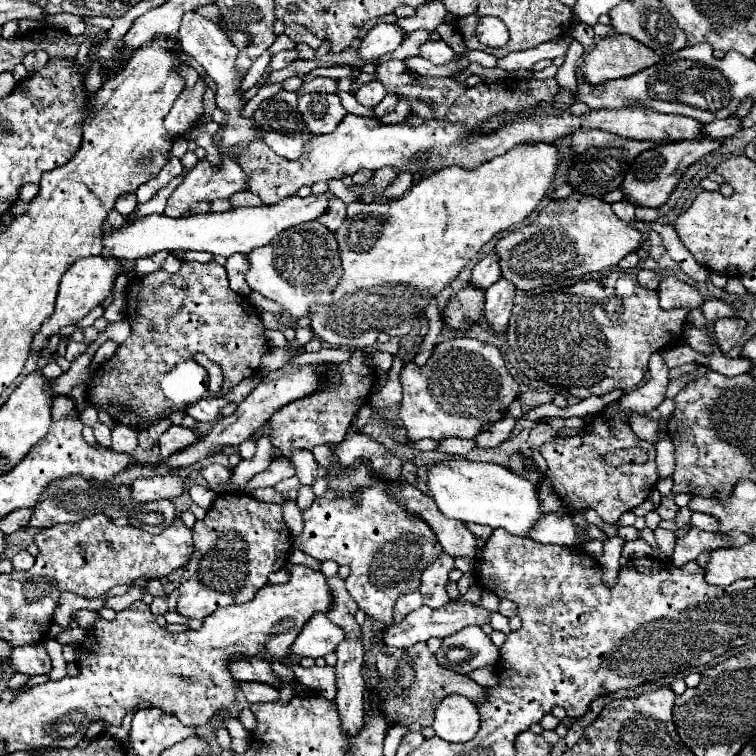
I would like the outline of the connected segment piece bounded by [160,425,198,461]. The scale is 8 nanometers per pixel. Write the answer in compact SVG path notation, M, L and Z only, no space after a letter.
M174 425L170 427L162 437L160 437L160 447L162 447L162 453L160 453L160 459L164 461L164 457L170 457L172 453L180 453L180 449L188 449L188 445L192 445L198 437L190 431L190 429L184 429L180 425Z

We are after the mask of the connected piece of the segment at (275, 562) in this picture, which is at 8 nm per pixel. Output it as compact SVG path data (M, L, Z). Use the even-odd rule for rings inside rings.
M230 491L216 497L202 521L192 527L194 553L182 569L178 613L188 619L204 619L218 607L248 603L260 587L268 583L268 575L288 563L292 535L282 519L276 503L264 503L248 493Z

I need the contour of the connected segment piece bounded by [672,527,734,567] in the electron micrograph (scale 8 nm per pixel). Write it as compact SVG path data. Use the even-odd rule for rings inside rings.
M690 527L688 533L676 541L672 563L682 567L688 561L694 561L700 553L712 553L716 549L726 549L726 547L734 547L728 535L722 535L718 531L704 531L698 527Z

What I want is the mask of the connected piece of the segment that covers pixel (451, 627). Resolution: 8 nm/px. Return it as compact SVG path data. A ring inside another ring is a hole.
M458 605L456 607L456 617L448 611L432 611L428 607L420 607L412 613L408 613L404 617L402 623L392 625L392 629L388 627L384 633L384 643L390 647L398 647L398 649L408 649L414 643L420 641L428 641L430 637L448 637L456 631L460 631L460 627L468 627L468 625L486 625L488 623L488 611L484 607L474 605L474 615L470 615L470 619L466 619L466 605L460 605L458 613ZM456 619L456 621L454 621Z

